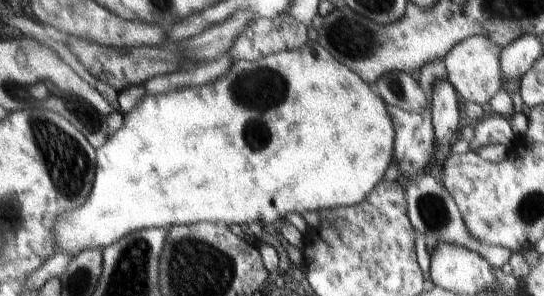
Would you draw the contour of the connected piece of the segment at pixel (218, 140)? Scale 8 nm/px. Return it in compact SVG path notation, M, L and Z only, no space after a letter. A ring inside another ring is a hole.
M315 40L297 49L259 58L257 61L233 61L229 72L217 82L205 86L187 86L181 90L169 90L165 94L146 94L137 102L131 112L122 113L124 124L117 132L111 132L107 142L95 150L97 169L95 170L92 192L85 205L75 211L62 213L56 223L57 253L75 257L86 249L101 250L117 243L127 234L144 229L167 229L176 225L193 225L194 223L212 223L223 225L239 225L245 228L252 223L271 228L275 220L284 219L288 213L302 215L305 212L319 212L336 207L356 206L377 187L385 171L393 162L393 140L395 130L387 110L385 100L378 96L373 86L364 82L353 70L340 64L331 57Z

